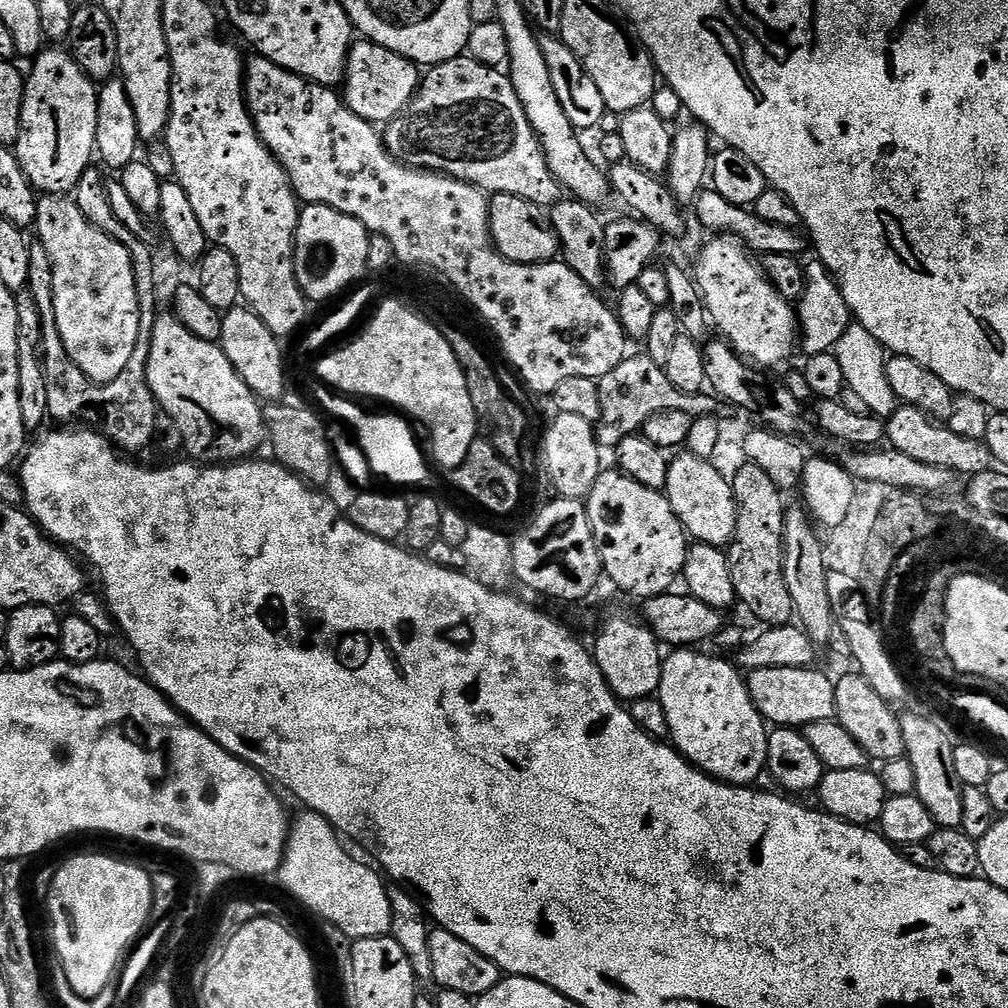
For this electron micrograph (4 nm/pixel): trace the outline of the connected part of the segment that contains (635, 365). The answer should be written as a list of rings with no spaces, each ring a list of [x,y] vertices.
[[[647,354],[629,355],[618,366],[614,366],[614,370],[610,370],[610,374],[606,374],[598,383],[602,398],[602,414],[600,421],[594,427],[596,440],[604,450],[614,450],[620,445],[622,438],[637,435],[643,429],[644,423],[659,412],[679,410],[695,418],[707,416],[713,411],[711,395],[682,394],[674,386],[674,382],[666,378],[663,367],[652,361]]]

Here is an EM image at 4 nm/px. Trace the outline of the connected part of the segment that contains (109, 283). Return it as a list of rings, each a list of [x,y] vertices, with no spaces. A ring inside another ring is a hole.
[[[44,194],[37,199],[37,218],[34,232],[40,235],[37,236],[39,243],[44,244],[50,254],[54,318],[58,326],[58,334],[62,338],[62,346],[66,346],[66,354],[70,354],[70,362],[74,362],[74,366],[78,366],[78,370],[82,370],[82,374],[86,374],[86,378],[90,378],[96,384],[114,382],[114,378],[118,378],[118,374],[122,374],[122,370],[126,370],[126,362],[130,362],[130,358],[134,358],[134,350],[138,342],[138,330],[140,329],[138,290],[136,289],[135,270],[132,266],[130,250],[122,242],[118,242],[110,234],[103,232],[98,225],[90,223],[86,214],[82,214],[82,210],[76,205],[75,199],[64,194]]]

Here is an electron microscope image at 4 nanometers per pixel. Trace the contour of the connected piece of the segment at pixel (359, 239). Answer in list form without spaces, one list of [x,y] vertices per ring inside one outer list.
[[[321,204],[301,207],[296,227],[296,277],[309,301],[332,300],[339,292],[347,293],[351,284],[369,271],[369,254],[370,233],[358,218]]]

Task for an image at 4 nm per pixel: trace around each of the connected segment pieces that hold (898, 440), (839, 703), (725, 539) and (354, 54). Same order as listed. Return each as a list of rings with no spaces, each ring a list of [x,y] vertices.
[[[901,403],[887,417],[886,440],[894,450],[906,454],[907,457],[915,458],[917,462],[926,462],[926,466],[942,466],[946,470],[956,473],[957,477],[960,478],[971,478],[982,474],[989,471],[994,464],[990,450],[983,440],[962,438],[962,434],[954,434],[954,430],[950,430],[943,423],[933,420],[927,412],[922,411],[921,408],[915,408],[912,404]]]
[[[853,670],[841,675],[835,681],[834,706],[836,707],[835,719],[846,730],[850,730],[858,746],[866,750],[869,761],[876,760],[900,760],[905,759],[904,735],[900,725],[901,717],[896,716],[897,709],[886,703],[882,694],[870,686],[866,677],[860,675],[859,671]]]
[[[687,450],[673,455],[663,493],[682,522],[684,531],[695,543],[724,548],[732,543],[736,529],[736,496],[732,492],[731,479],[727,475],[724,477],[714,464],[711,459],[696,457]]]
[[[360,38],[348,51],[348,65],[344,71],[342,95],[344,101],[350,106],[350,110],[354,110],[354,114],[358,114],[360,118],[374,125],[384,126],[408,107],[408,103],[416,95],[416,89],[421,83],[421,69],[411,60],[378,46],[372,40]]]

